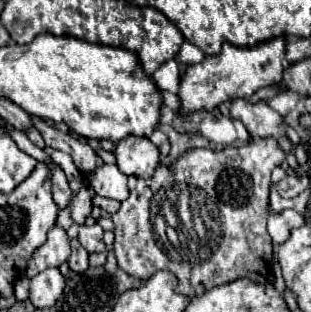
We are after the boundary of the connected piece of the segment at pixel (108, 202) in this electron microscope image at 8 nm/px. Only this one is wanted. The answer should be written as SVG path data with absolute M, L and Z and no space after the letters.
M99 195L94 196L92 199L92 205L100 207L106 211L106 213L110 213L110 215L116 213L116 211L120 209L120 201L114 201L114 199L108 199Z

